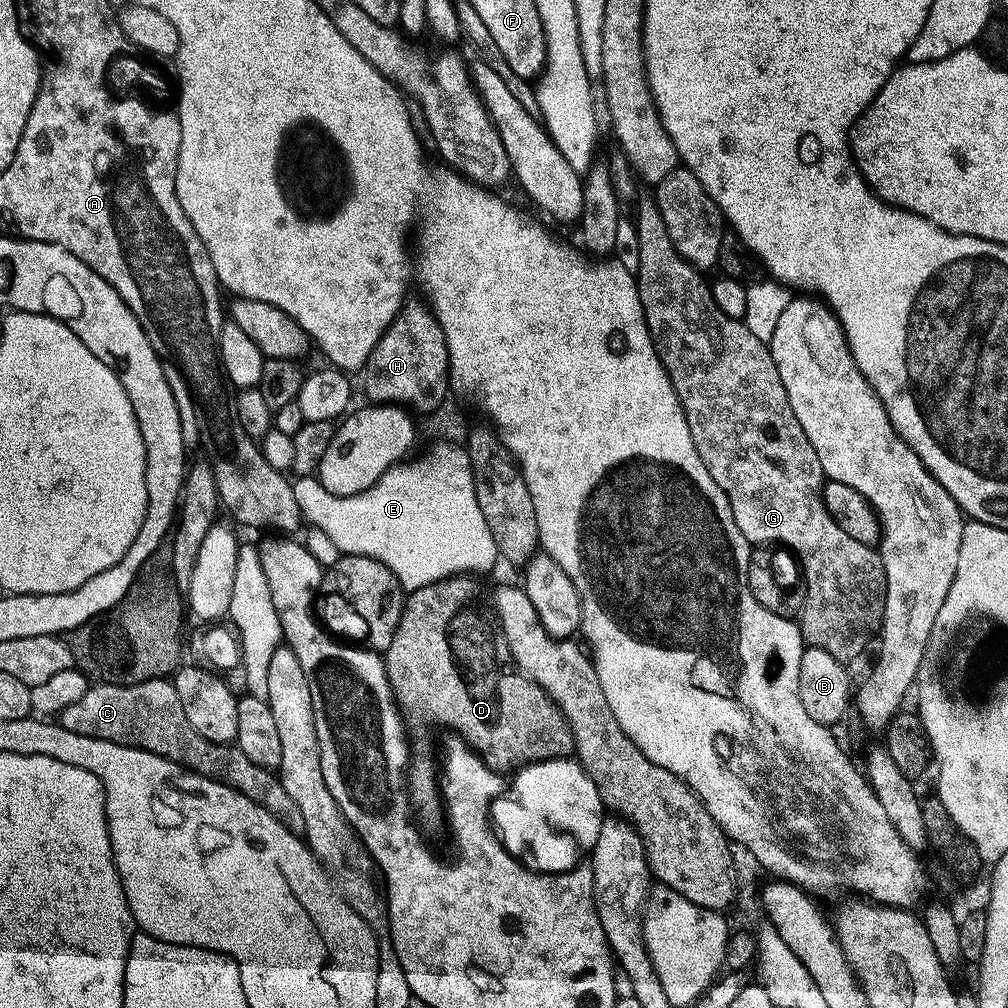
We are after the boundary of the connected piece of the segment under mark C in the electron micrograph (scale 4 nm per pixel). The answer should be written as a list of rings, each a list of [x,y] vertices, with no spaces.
[[[171,679],[151,680],[145,684],[96,684],[89,687],[82,702],[60,713],[58,722],[66,730],[74,730],[74,734],[86,734],[86,738],[109,740],[118,746],[161,756],[199,776],[230,786],[266,809],[291,832],[306,833],[306,818],[302,818],[302,810],[298,810],[294,798],[286,794],[286,786],[279,775],[250,762],[239,746],[215,744],[202,738],[202,734],[190,726],[186,710],[182,710],[182,698],[178,698],[178,690]]]

